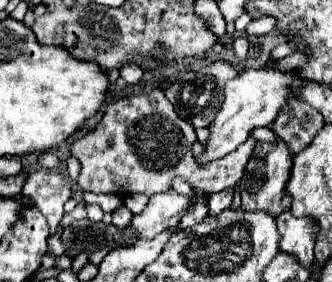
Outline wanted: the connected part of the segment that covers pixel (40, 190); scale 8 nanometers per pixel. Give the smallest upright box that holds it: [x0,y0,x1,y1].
[21,170,73,232]

